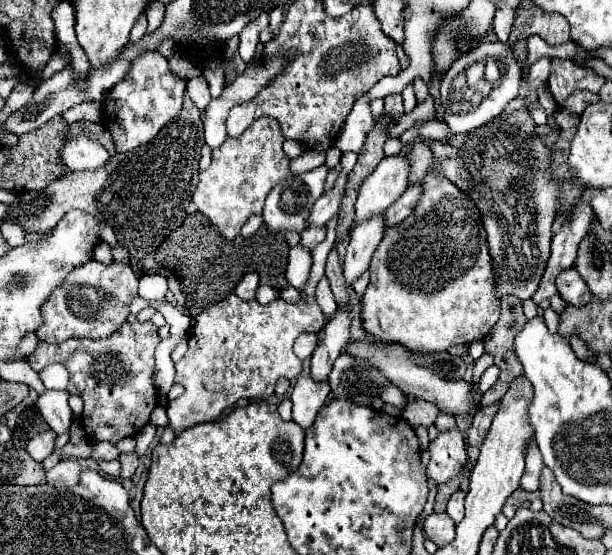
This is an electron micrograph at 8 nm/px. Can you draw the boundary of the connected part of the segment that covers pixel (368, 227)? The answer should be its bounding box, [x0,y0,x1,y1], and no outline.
[344,215,386,287]

